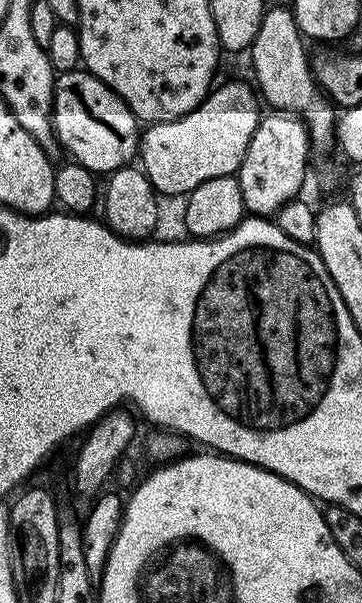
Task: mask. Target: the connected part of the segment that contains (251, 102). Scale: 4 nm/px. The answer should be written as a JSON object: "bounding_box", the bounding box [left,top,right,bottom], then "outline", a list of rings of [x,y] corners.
{"bounding_box":[138,80,262,198],"outline":[[[232,80],[229,84],[217,83],[194,110],[176,120],[149,123],[143,129],[138,160],[161,197],[184,198],[207,179],[236,176],[239,173],[262,115],[257,93],[249,84],[243,84],[240,80]]]}

